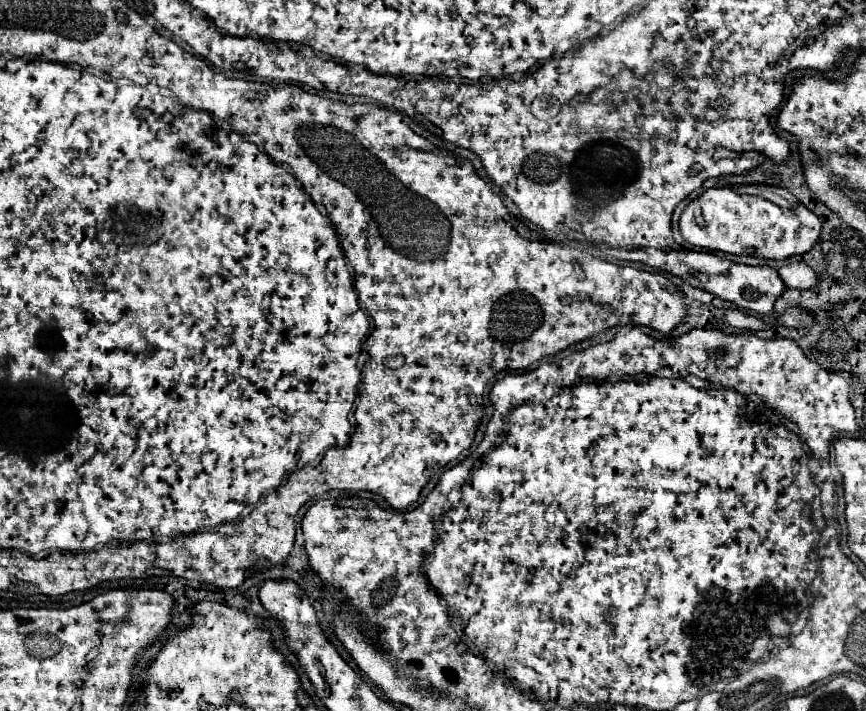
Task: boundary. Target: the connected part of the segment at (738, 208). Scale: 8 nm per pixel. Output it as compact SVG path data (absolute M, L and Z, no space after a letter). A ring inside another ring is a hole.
M724 187L708 189L686 205L680 217L680 233L688 243L708 251L750 255L752 249L754 255L764 259L784 259L802 255L816 245L820 237L820 219L780 187L766 187L762 197L740 195L734 189ZM716 207L724 207L724 211L718 211Z

